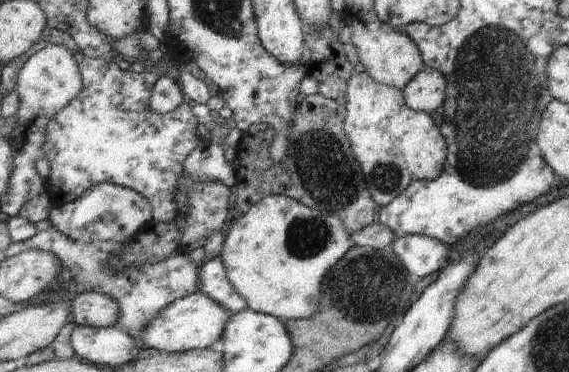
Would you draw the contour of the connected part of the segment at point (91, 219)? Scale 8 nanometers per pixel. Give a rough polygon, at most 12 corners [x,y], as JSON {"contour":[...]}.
{"contour":[[111,183],[54,206],[74,241],[125,243],[154,216],[139,191]]}

